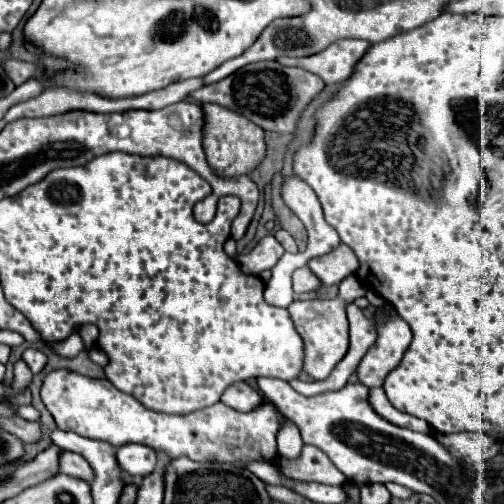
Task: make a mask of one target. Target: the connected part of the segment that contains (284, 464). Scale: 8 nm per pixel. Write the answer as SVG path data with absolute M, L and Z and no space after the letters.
M303 446L303 452L297 460L289 462L285 458L277 460L277 468L295 480L305 480L305 482L321 482L321 484L345 484L343 472L331 464L331 460L325 456L323 450L315 446Z

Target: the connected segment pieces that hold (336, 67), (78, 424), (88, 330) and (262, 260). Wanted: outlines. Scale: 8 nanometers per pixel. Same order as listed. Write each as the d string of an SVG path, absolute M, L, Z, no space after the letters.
M347 38L347 40L339 40L331 44L319 54L313 54L307 58L279 58L279 62L287 66L289 64L301 66L317 74L325 84L337 84L349 78L349 74L353 72L353 66L361 60L367 48L369 48L367 40Z
M55 370L45 376L41 400L61 430L71 430L85 438L109 440L115 448L123 444L145 444L155 452L165 452L169 458L187 456L199 462L229 462L243 468L247 462L277 460L277 432L287 422L269 402L261 402L251 412L239 412L217 402L187 416L167 416L147 410L133 396L119 392L109 380L79 376L69 370Z
M87 324L81 327L79 334L85 344L86 349L93 348L97 344L99 330L93 324Z
M267 234L263 240L257 242L257 246L249 254L237 254L235 262L239 264L243 274L261 274L263 270L271 270L279 258L283 256L283 246Z

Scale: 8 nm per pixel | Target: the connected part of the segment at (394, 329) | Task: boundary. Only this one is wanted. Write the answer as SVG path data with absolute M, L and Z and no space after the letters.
M387 308L385 316L377 324L375 344L359 362L357 368L359 382L369 388L383 386L385 376L401 362L403 352L411 344L411 338L413 336L409 324L397 314L397 310Z

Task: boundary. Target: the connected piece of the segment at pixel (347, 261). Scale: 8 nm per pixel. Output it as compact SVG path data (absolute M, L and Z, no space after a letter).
M341 244L337 250L311 259L308 267L320 279L323 285L339 284L345 276L353 274L359 266L353 250L345 244Z

